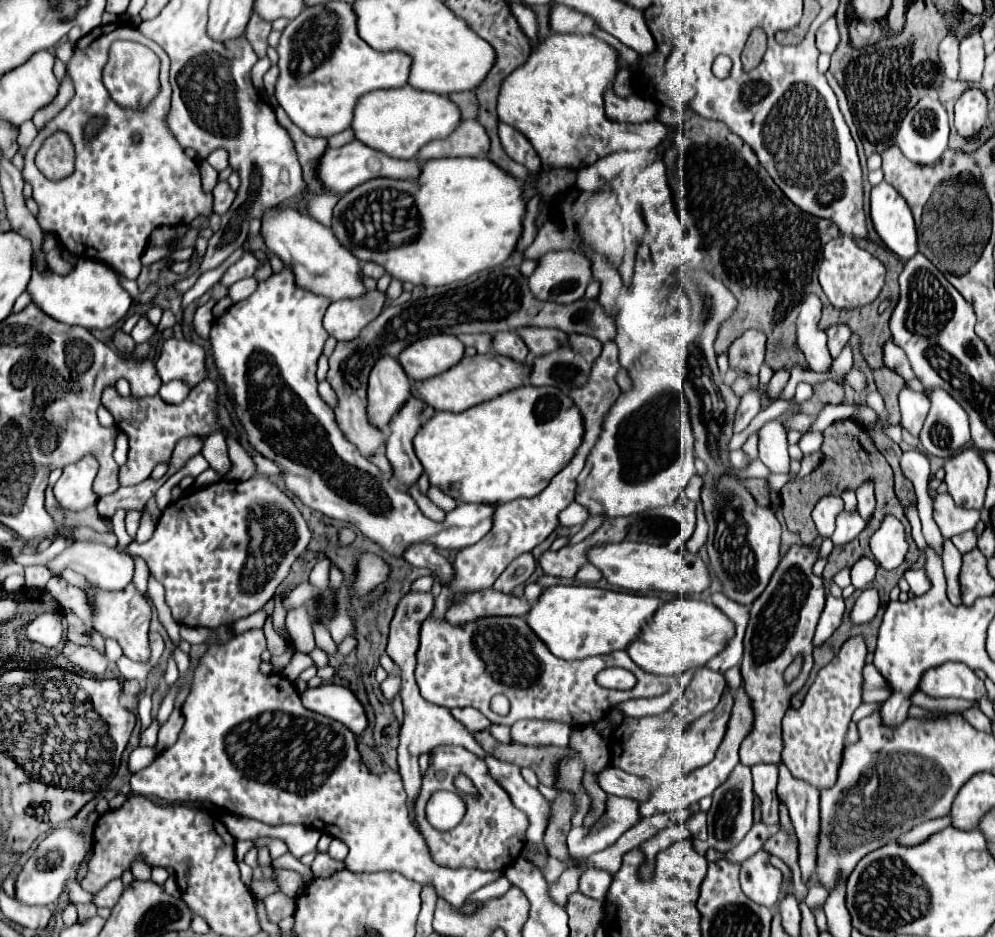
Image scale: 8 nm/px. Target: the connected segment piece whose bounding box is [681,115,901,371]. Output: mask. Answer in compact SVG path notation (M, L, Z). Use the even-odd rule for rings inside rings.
M693 115L687 125L685 137L689 137L689 155L683 163L681 197L687 205L687 213L695 217L695 225L699 227L705 267L739 299L737 313L721 325L721 333L717 337L719 353L727 351L729 345L747 329L761 329L767 333L767 365L775 371L779 367L791 367L793 363L805 365L795 337L797 309L805 295L817 293L823 301L821 327L827 329L839 323L847 325L855 335L859 335L860 351L868 365L872 369L881 368L883 341L891 337L891 331L889 315L879 315L877 307L881 301L889 299L888 291L896 291L901 261L883 261L887 275L893 275L893 279L887 279L885 293L881 291L873 303L853 311L835 309L817 281L815 267L821 261L825 243L839 235L837 225L829 219L803 213L793 205L761 167L753 149L749 149L741 137L731 133L725 123ZM783 326L789 333L781 331Z

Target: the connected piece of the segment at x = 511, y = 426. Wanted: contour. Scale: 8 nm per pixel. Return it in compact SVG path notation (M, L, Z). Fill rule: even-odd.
M523 385L493 401L485 401L463 413L437 411L413 439L415 453L429 475L429 483L441 487L459 503L503 505L519 497L535 497L549 481L569 465L585 435L585 419L573 399L561 389Z

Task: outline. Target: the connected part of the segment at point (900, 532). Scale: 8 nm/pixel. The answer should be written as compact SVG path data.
M885 515L881 527L871 537L871 553L883 569L897 569L909 551L905 527L895 515Z

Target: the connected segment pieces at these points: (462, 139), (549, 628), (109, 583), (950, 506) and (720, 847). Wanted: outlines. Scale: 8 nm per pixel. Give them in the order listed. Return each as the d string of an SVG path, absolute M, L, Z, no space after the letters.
M461 121L459 127L441 141L431 141L421 147L417 157L421 161L441 159L441 157L485 157L489 153L491 141L485 127L477 121Z
M555 585L547 587L537 605L531 607L527 623L553 655L571 661L627 649L635 639L639 639L645 623L661 605L663 601L655 595L633 595L585 585Z
M77 541L69 549L65 549L61 555L57 555L55 559L51 559L47 563L47 569L53 571L53 573L63 573L65 569L71 569L71 571L87 577L99 589L105 589L105 591L121 591L121 589L125 589L133 581L135 561L129 555L119 553L119 551L115 551L115 549L107 547L107 545Z
M943 493L933 497L933 519L937 521L943 537L955 537L965 531L971 531L979 521L979 511L961 509L953 499Z
M737 763L733 773L727 777L727 781L721 783L713 791L711 797L713 797L713 805L707 811L707 825L709 825L707 843L709 843L709 847L725 853L725 851L733 849L753 825L753 781L751 781L751 769L747 765Z

